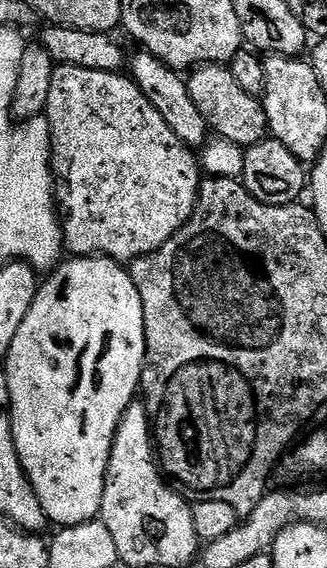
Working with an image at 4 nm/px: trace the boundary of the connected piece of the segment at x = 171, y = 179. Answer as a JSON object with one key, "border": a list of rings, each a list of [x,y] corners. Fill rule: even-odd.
{"border":[[[57,65],[53,70],[51,79],[51,95],[47,95],[47,107],[43,114],[49,122],[51,139],[53,140],[53,180],[55,182],[55,200],[59,206],[60,216],[63,218],[61,232],[65,234],[66,250],[73,257],[110,257],[113,261],[132,263],[148,253],[156,253],[193,218],[197,207],[197,196],[201,194],[203,180],[203,165],[198,154],[187,146],[167,127],[163,115],[147,103],[147,95],[139,91],[132,77],[121,73],[108,73],[107,71],[87,71],[87,67],[71,67],[70,65]]]}

